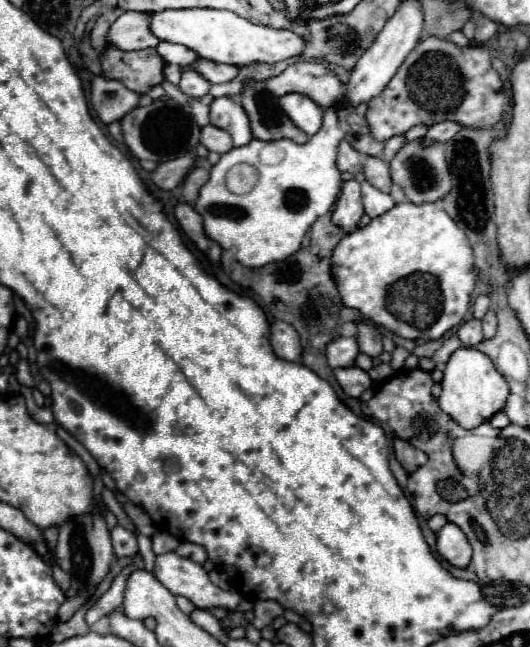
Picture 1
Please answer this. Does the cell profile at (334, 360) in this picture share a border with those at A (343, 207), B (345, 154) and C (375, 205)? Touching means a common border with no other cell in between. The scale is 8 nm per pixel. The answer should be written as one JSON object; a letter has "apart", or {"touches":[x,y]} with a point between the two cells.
{"A":"apart","B":"apart","C":"apart"}

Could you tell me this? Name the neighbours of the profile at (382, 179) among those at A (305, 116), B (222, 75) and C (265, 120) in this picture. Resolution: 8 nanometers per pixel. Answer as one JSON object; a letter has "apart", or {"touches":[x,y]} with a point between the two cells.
{"A":"apart","B":"apart","C":"apart"}

